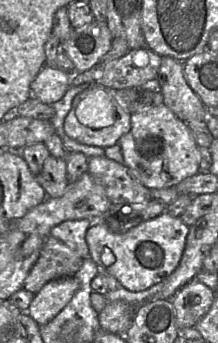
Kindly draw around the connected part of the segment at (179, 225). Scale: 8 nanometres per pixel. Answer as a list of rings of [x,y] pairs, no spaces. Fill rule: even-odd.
[[[164,212],[123,234],[111,232],[104,223],[92,224],[86,232],[86,243],[90,258],[99,266],[99,272],[100,270],[109,272],[130,291],[141,291],[163,282],[176,269],[184,252],[188,232],[189,227],[180,217]]]

